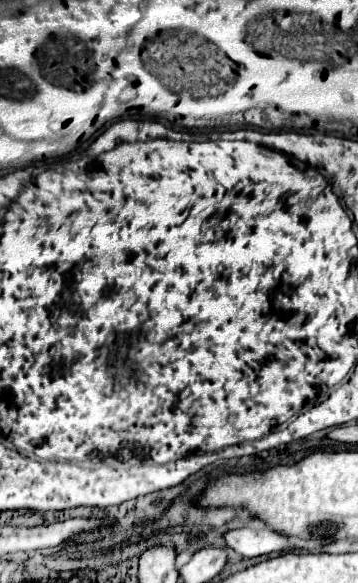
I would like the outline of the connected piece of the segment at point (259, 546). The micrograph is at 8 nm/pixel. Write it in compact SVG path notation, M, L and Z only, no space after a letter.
M259 519L251 521L245 527L225 533L225 543L243 557L259 557L275 551L287 551L293 547L287 535L273 531Z

